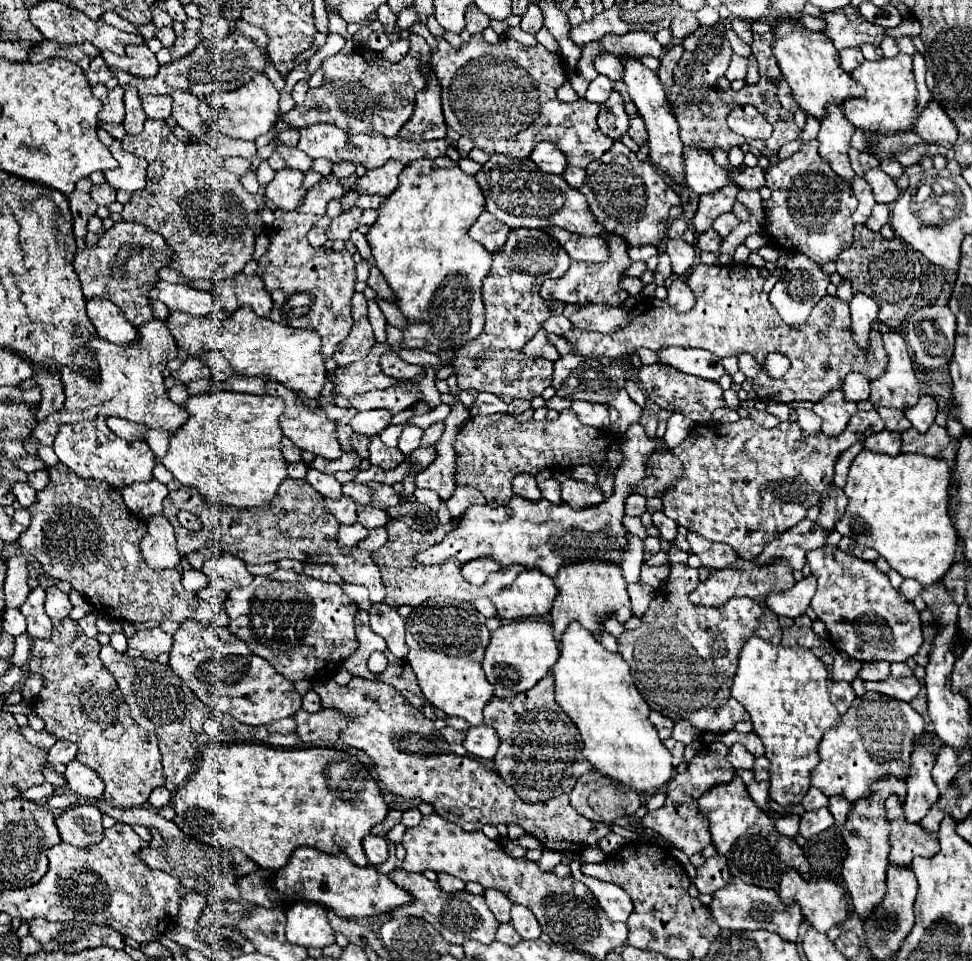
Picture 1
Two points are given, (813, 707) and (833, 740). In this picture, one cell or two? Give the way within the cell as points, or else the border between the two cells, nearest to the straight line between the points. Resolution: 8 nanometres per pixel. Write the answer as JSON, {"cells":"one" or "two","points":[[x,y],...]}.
{"cells":"two","points":[[811,785],[810,777],[812,771],[821,761],[819,746],[822,737],[827,730],[830,730],[841,721],[841,716]]}

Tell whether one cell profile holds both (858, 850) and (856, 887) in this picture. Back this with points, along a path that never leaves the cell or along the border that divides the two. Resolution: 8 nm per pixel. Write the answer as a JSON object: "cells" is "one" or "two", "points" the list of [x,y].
{"cells":"one","points":[[855,869]]}

